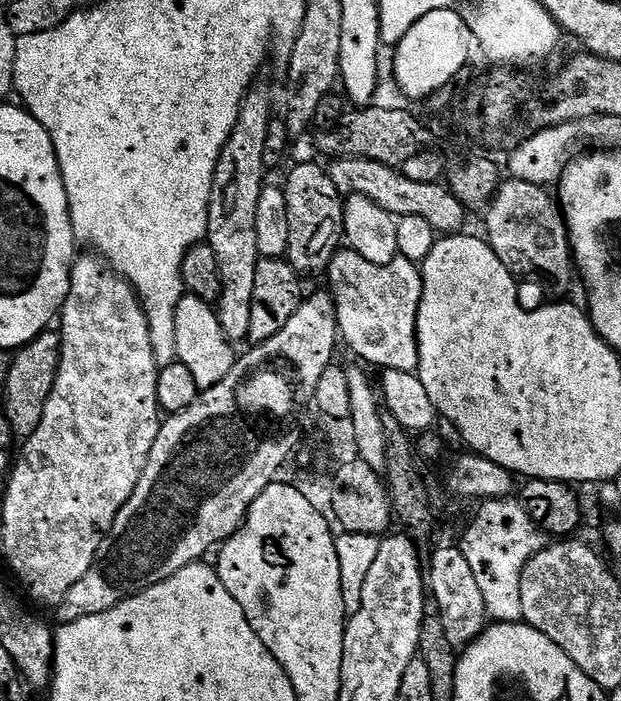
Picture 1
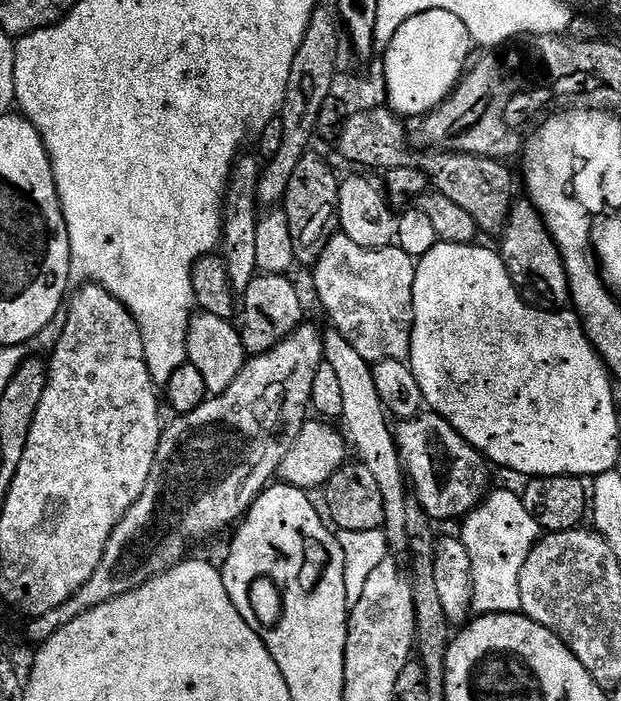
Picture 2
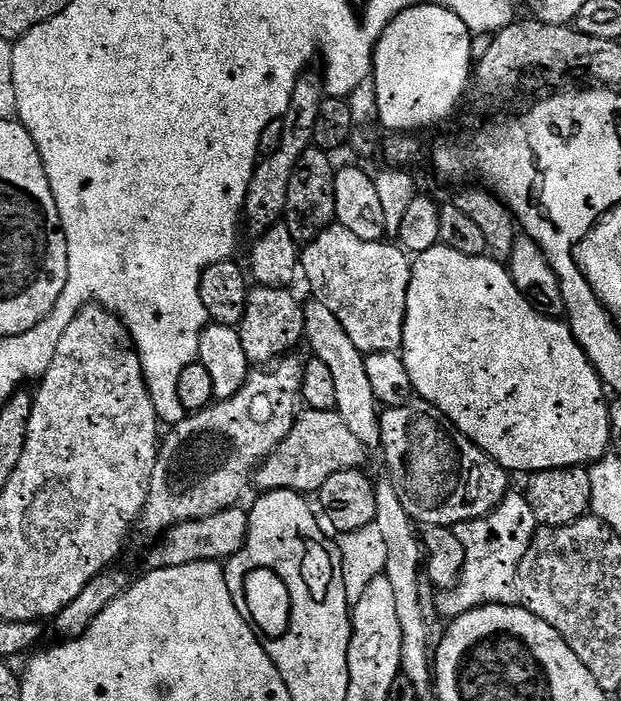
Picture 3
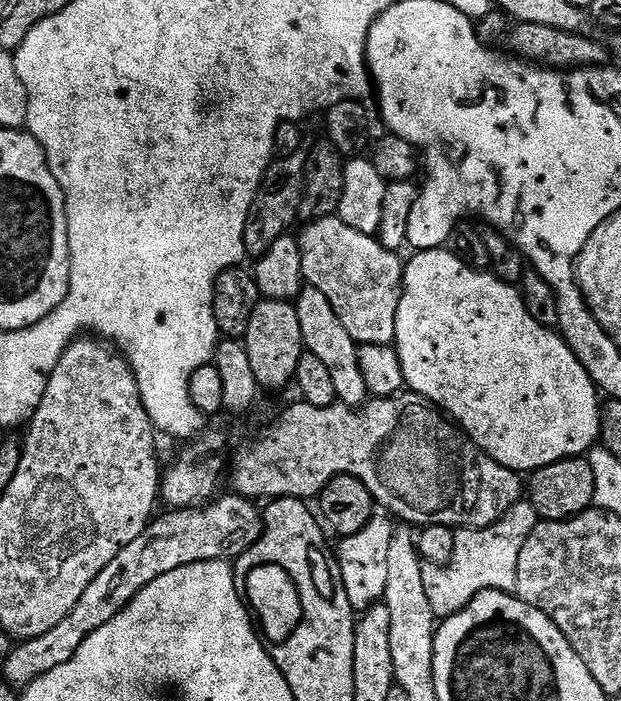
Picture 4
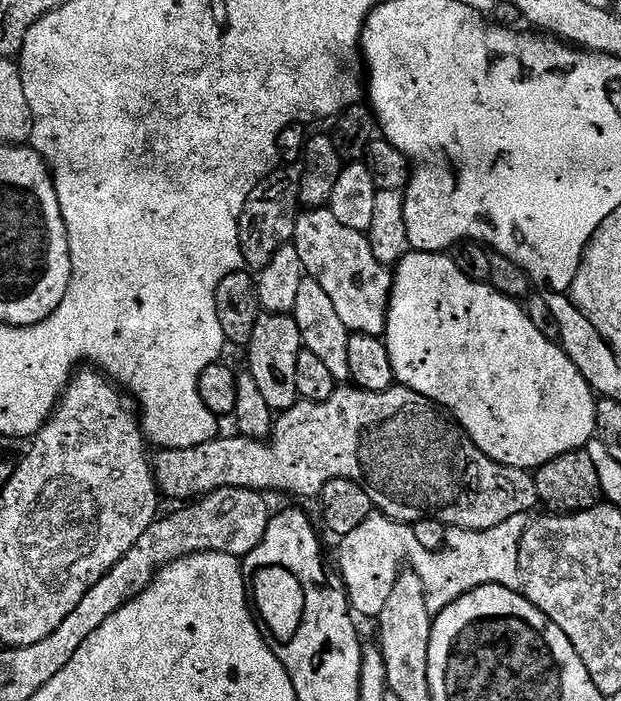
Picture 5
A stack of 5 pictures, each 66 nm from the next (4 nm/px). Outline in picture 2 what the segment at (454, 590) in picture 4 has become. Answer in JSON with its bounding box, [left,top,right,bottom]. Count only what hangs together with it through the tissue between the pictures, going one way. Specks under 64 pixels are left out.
[458,492,542,616]

